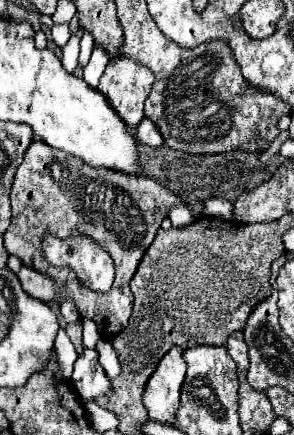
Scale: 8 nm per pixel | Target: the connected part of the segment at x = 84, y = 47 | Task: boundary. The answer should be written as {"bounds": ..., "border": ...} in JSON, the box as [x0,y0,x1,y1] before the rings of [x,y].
{"bounds":[79,32,93,68],"border":[[[85,32],[83,34],[83,40],[81,40],[81,54],[79,54],[79,66],[83,68],[85,64],[87,64],[87,60],[89,60],[89,56],[91,56],[91,50],[93,50],[93,38]]]}

